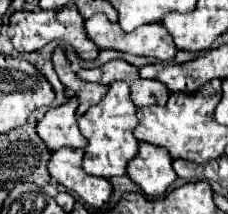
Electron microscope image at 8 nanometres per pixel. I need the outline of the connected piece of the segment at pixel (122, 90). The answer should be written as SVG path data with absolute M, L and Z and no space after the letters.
M125 81L111 83L107 97L103 97L103 101L95 105L95 109L89 109L83 117L79 117L79 129L87 139L85 159L83 159L85 173L105 177L105 179L125 175L127 163L139 153L139 143L133 137L133 129L137 125L139 125L137 107L131 101L129 85Z

